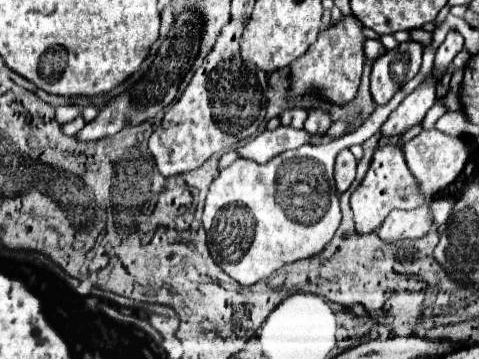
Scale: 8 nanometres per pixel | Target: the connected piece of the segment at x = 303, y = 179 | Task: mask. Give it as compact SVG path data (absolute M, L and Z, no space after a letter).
M440 23L440 27L434 31L432 45L424 49L420 73L408 81L406 87L398 91L388 105L376 107L370 119L354 133L328 143L304 145L300 149L284 151L266 165L248 159L236 159L230 167L220 171L220 175L210 185L202 225L208 235L210 255L226 275L236 279L240 285L254 285L270 277L282 265L314 257L326 249L342 219L338 207L338 191L332 175L336 155L352 145L364 143L368 137L378 133L380 125L400 105L400 101L428 77L434 67L436 49L442 45L446 33L448 29L442 29Z

